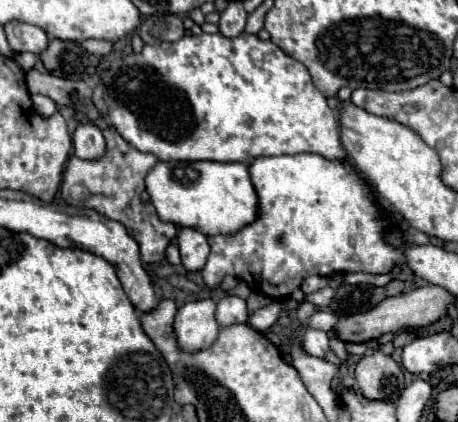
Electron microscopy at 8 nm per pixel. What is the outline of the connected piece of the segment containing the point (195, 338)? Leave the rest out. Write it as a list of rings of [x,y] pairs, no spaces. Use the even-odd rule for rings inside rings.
[[[201,299],[183,305],[173,323],[173,333],[183,351],[195,353],[203,347],[211,347],[217,339],[219,323],[215,321],[217,303],[213,299]]]

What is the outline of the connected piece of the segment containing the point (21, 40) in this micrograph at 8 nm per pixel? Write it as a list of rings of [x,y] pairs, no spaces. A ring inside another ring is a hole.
[[[11,21],[5,25],[5,35],[7,35],[7,41],[11,45],[11,49],[15,53],[25,53],[25,51],[31,51],[31,53],[41,53],[47,49],[47,33],[35,25],[29,25],[29,23],[21,23],[21,21]]]

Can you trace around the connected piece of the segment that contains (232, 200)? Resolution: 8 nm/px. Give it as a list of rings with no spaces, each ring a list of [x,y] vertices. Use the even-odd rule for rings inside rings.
[[[157,161],[145,177],[145,187],[159,219],[203,231],[203,235],[237,233],[257,217],[257,195],[243,163]]]

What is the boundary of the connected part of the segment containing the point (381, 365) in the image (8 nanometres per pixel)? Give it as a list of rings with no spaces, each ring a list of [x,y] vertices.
[[[377,349],[371,357],[363,357],[355,367],[355,379],[363,397],[397,403],[403,391],[401,367],[383,351]]]

